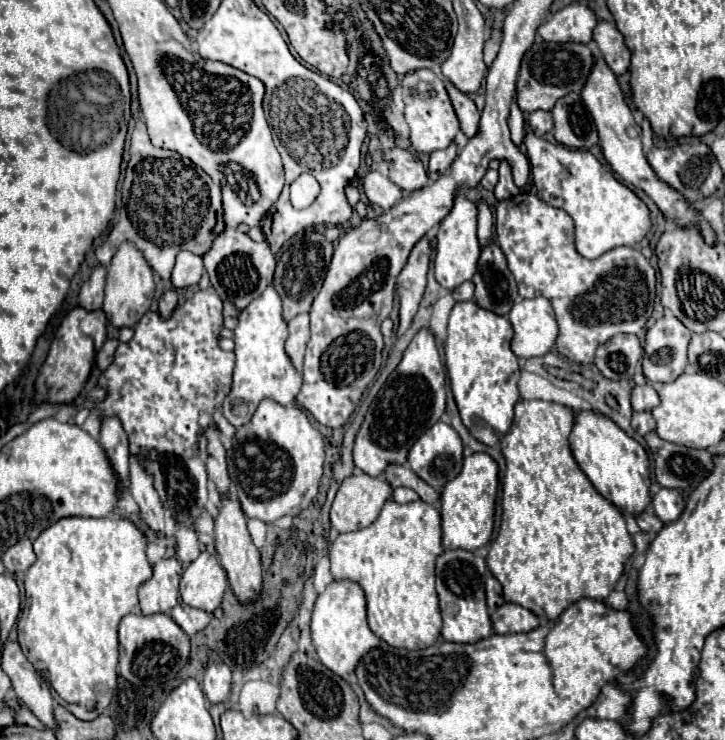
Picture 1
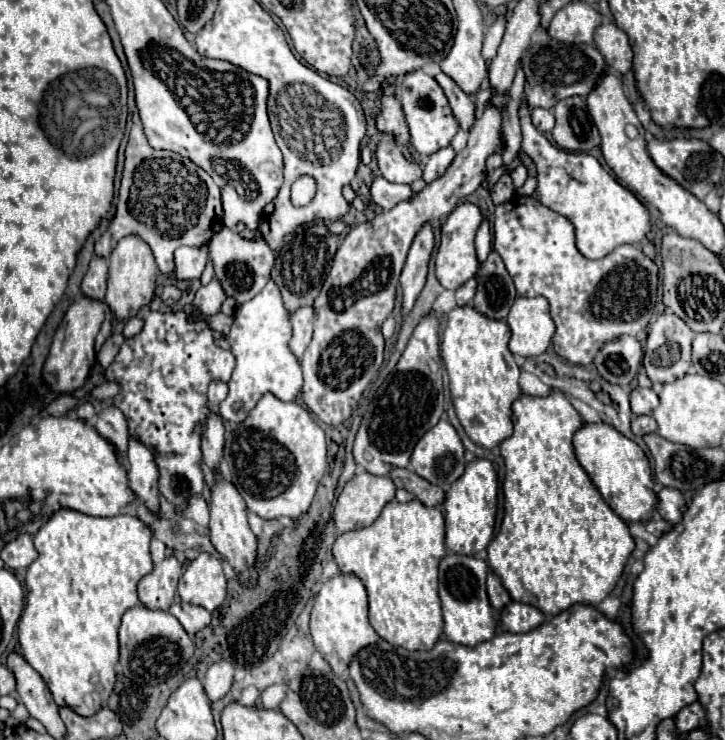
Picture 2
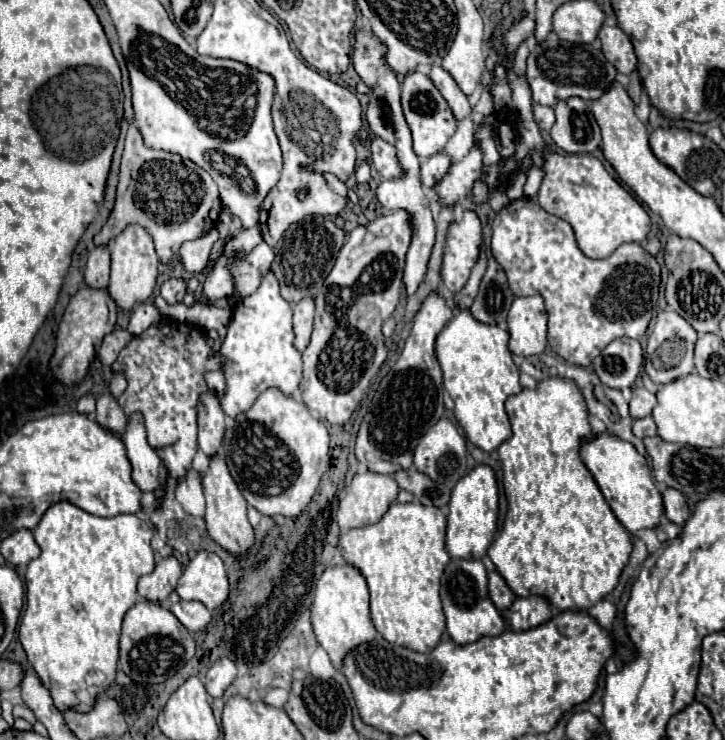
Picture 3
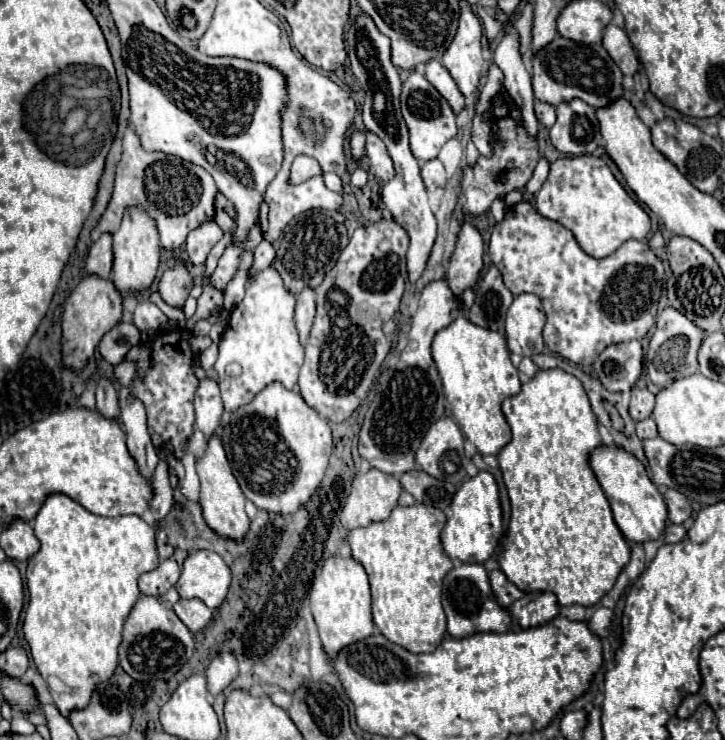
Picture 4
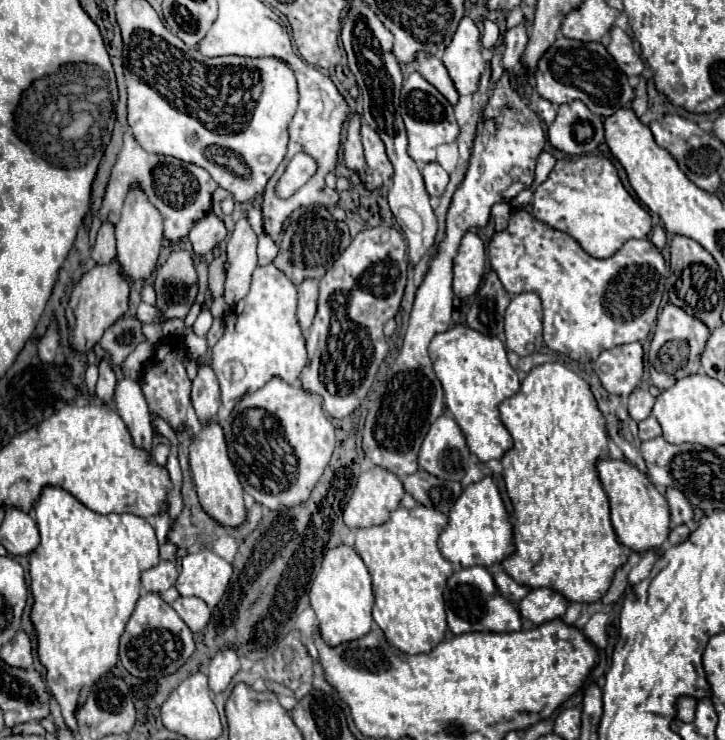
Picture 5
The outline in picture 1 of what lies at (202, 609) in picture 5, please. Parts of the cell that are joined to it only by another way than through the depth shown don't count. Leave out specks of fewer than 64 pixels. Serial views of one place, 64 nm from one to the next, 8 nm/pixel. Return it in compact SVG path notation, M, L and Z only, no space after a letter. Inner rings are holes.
M176 604L176 606L170 610L170 616L176 620L176 624L178 624L188 636L194 636L196 632L204 630L206 624L210 622L210 616L208 616L204 610L198 610L198 608L192 608L192 606L186 606L186 604Z

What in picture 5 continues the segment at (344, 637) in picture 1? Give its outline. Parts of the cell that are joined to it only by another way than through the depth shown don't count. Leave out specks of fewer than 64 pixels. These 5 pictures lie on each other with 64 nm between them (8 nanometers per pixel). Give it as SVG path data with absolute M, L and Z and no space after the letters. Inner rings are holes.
M334 546L326 550L322 568L310 588L310 604L316 612L322 638L328 646L338 646L366 636L372 630L372 580L360 554L352 546Z

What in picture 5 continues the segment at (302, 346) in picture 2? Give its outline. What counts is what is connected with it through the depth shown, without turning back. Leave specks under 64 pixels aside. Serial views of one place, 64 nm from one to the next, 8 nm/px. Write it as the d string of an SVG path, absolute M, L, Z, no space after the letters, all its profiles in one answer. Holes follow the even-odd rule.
M306 278L298 284L298 322L308 332L314 314L316 314L316 300L318 300L318 278Z

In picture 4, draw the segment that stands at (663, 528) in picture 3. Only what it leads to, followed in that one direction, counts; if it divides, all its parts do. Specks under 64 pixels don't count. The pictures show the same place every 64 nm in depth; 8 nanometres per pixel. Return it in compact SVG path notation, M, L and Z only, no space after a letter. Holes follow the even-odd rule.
M666 524L666 532L664 532L664 540L666 542L680 542L682 538L686 536L686 528L684 526L678 526L678 524Z

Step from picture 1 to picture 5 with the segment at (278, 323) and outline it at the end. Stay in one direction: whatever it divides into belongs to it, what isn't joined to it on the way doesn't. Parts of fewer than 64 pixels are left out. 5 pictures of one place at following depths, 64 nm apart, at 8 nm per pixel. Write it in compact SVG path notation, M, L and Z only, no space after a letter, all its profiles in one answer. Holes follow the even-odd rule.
M274 264L256 268L250 292L224 318L224 334L212 348L222 404L232 410L246 392L262 388L274 376L296 384L306 362L304 334L296 318L296 286Z

